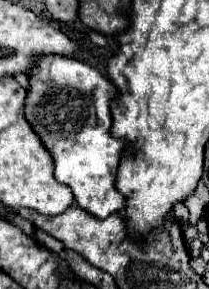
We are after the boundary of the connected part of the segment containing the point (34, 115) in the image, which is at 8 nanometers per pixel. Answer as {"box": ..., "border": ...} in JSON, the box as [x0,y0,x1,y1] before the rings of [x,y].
{"box":[24,55,126,219],"border":[[[36,55],[34,67],[30,67],[26,75],[30,81],[30,87],[26,91],[24,115],[30,127],[34,127],[34,133],[38,135],[38,139],[42,139],[44,147],[50,149],[50,157],[54,161],[54,179],[70,187],[76,203],[98,219],[106,219],[108,215],[124,209],[124,197],[114,187],[120,153],[126,147],[124,141],[114,139],[110,133],[112,129],[110,99],[114,97],[114,85],[88,63],[66,55]]]}

